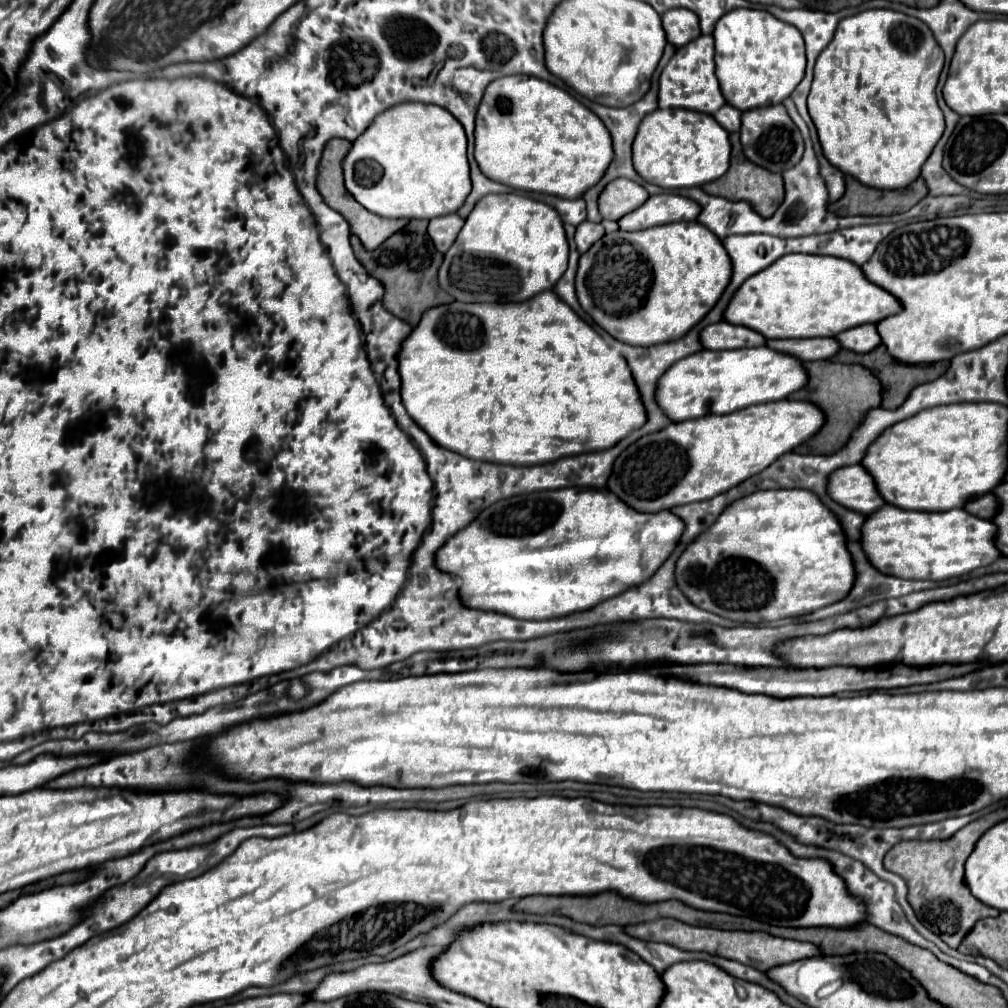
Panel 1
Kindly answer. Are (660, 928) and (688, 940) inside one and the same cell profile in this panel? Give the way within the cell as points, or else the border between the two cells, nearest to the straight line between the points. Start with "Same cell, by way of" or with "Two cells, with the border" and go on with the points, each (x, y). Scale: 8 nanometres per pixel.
Same cell, by way of (674, 932)

